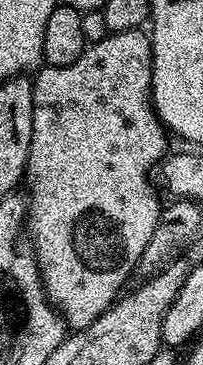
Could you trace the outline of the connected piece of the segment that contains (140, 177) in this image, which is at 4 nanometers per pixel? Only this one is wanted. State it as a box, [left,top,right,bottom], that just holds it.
[26,28,169,331]

